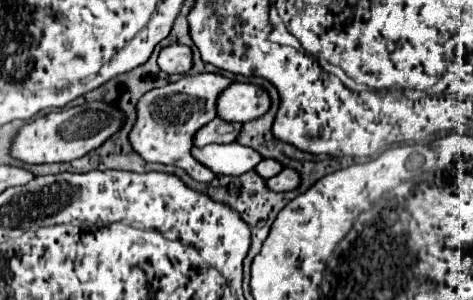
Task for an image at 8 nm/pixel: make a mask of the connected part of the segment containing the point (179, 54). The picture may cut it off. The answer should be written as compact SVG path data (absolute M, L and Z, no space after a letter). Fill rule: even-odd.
M170 45L160 51L158 65L164 73L188 73L192 69L192 49L186 45Z

